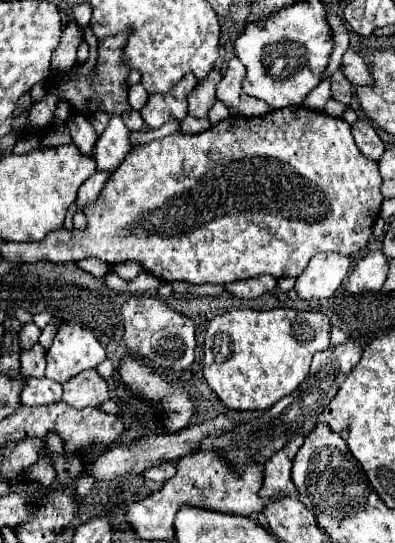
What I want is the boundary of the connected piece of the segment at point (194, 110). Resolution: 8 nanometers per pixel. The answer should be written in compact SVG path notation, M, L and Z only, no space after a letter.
M211 70L209 76L195 86L195 90L187 96L189 100L189 116L193 118L207 118L211 106L217 102L215 86L221 82L219 70Z

